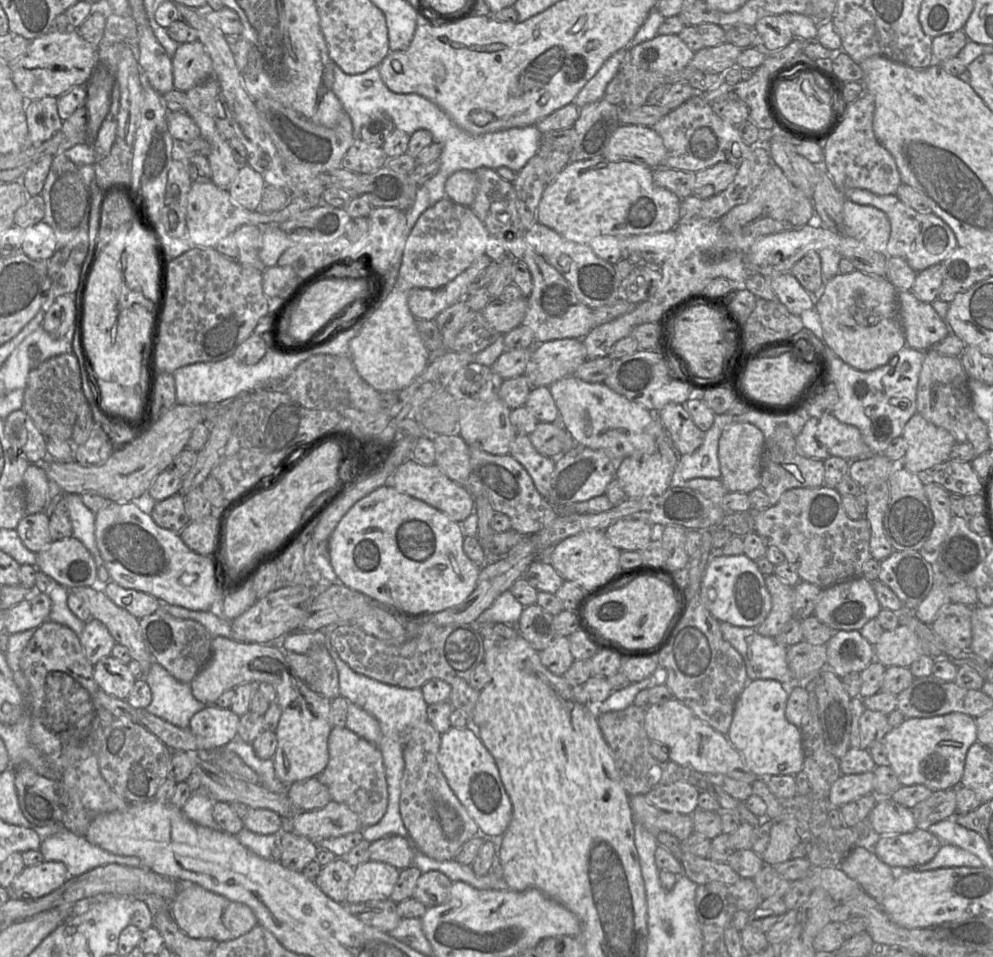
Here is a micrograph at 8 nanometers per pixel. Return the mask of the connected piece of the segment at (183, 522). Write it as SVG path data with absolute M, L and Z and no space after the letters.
M181 493L158 501L150 516L161 528L176 533L179 533L190 522L184 507L184 495Z

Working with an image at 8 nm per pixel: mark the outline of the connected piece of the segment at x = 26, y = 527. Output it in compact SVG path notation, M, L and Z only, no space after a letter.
M44 512L25 515L16 531L27 549L37 554L52 542L49 517Z

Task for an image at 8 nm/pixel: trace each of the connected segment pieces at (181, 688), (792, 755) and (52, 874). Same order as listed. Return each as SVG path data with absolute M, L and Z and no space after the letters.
M154 661L152 663L149 672L145 675L144 679L149 685L152 693L152 701L146 707L146 710L179 728L188 728L192 716L207 706L193 696L190 684L182 683L175 679L158 662Z
M749 680L735 703L727 738L758 778L795 776L803 767L804 750L800 728L785 717L788 696L789 687L777 680Z
M43 861L37 865L25 866L10 886L17 900L34 900L60 888L68 877L68 871L62 862Z

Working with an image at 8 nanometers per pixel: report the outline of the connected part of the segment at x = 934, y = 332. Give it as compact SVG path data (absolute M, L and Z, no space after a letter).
M912 291L898 292L898 304L906 346L928 351L951 332L932 305L920 301Z

